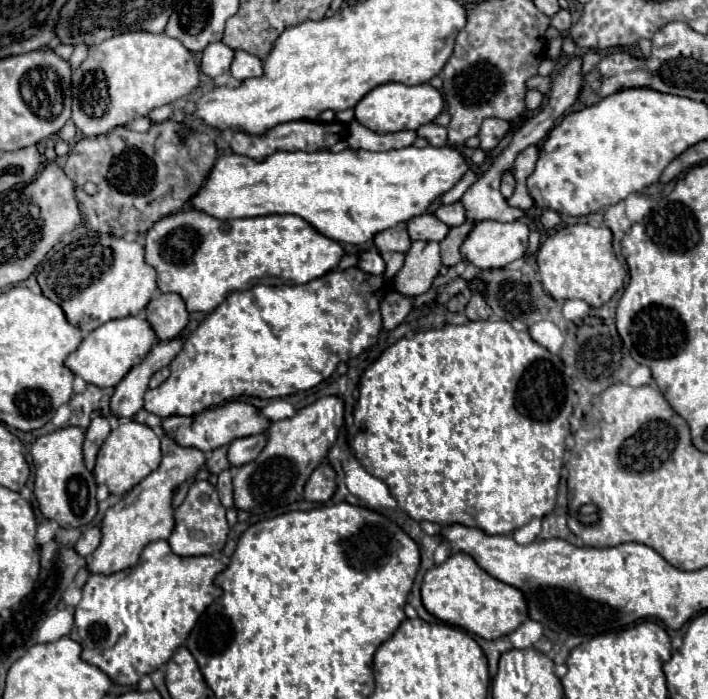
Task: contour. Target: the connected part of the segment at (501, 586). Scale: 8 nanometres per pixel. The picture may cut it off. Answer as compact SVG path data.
M455 552L447 558L447 562L427 570L421 584L421 596L423 606L435 618L451 626L459 626L467 632L473 632L485 640L497 640L505 634L511 634L529 618L527 600L523 592L489 576L465 552Z

